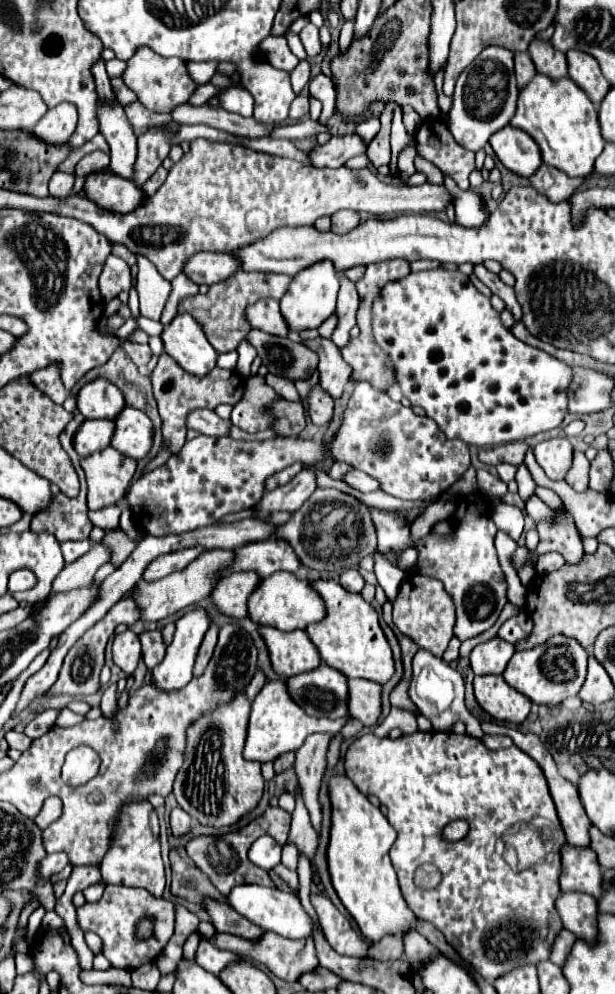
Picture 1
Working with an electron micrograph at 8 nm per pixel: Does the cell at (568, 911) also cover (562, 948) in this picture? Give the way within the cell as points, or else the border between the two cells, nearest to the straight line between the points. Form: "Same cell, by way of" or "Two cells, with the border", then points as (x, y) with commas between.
Two cells, with the border (564, 928), (567, 931), (573, 933), (573, 935), (575, 935), (575, 937), (577, 937), (578, 940)

